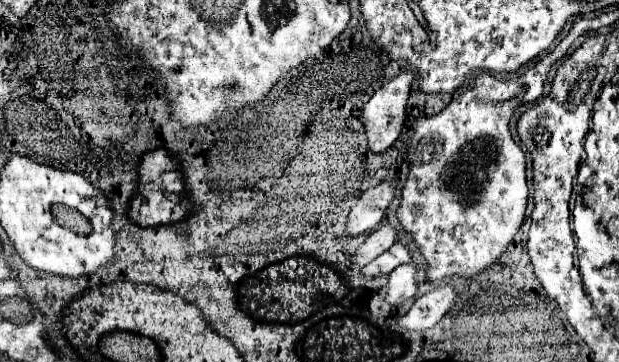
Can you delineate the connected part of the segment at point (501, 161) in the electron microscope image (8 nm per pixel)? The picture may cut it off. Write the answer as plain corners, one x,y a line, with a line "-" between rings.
577,18
569,36
535,66
527,68
519,78
497,80
491,74
479,74
473,86
465,92
453,96
451,104
431,118
419,118
413,124
413,138
409,142
409,174
401,190
401,204
397,210
397,220
405,232
409,232
421,250
427,264
427,280
435,282
441,278
465,278
473,280
485,268
489,268
513,242
527,206
527,184
525,184
525,154
515,144
513,136
507,132
507,124
513,110
519,104
529,104
537,100
543,92
543,80
549,68
567,54
575,36
587,30
599,30
603,24
595,18

